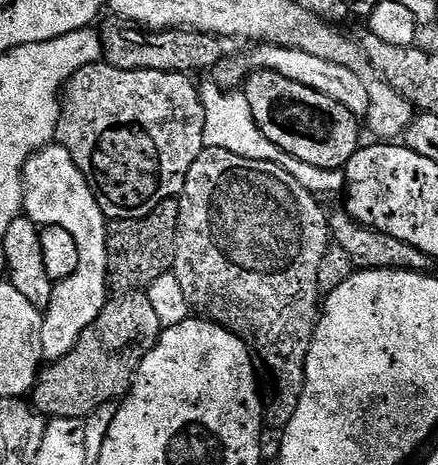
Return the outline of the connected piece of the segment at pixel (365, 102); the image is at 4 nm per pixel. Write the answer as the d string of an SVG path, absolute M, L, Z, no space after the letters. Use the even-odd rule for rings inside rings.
M260 44L247 58L236 55L221 64L216 65L213 70L214 80L223 87L239 87L244 84L249 71L257 69L268 69L277 71L277 75L285 75L285 79L293 79L293 83L301 83L305 87L313 87L313 91L321 91L321 95L329 95L341 107L353 111L353 115L360 119L366 118L369 111L368 82L359 78L356 70L349 69L344 65L329 63L329 59L317 59L317 55L309 55L309 51L300 49L288 49L285 45Z

